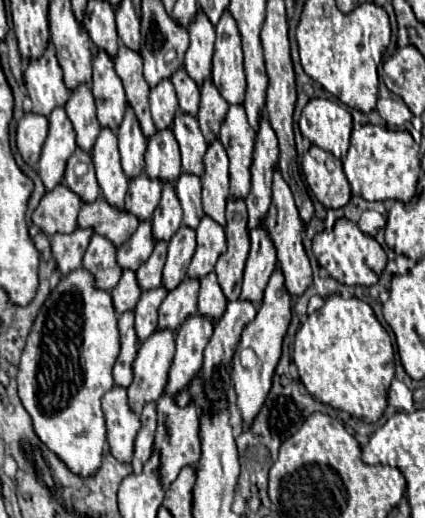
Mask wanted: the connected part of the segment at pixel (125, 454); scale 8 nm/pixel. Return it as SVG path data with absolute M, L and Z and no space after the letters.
M115 385L103 395L103 413L107 421L107 443L119 461L131 461L133 441L141 429L137 413L127 403L127 389Z

